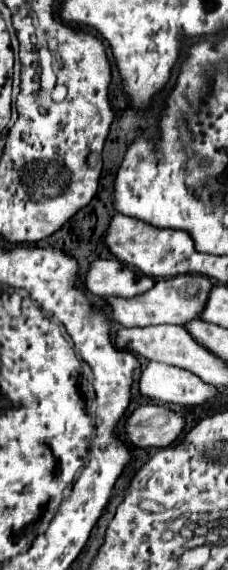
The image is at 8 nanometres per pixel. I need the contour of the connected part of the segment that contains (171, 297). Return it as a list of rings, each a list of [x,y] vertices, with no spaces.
[[[178,275],[170,279],[158,279],[152,289],[130,299],[106,297],[106,303],[112,309],[112,319],[122,327],[148,327],[148,325],[164,325],[164,323],[184,325],[192,319],[198,319],[198,313],[204,307],[210,289],[212,289],[212,281],[204,275]]]

